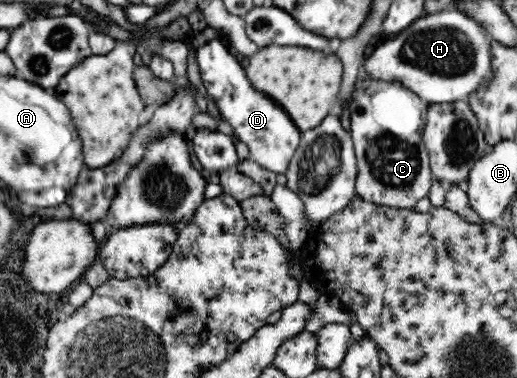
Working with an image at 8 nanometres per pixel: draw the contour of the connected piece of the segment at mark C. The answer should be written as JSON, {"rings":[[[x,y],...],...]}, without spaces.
{"rings":[[[362,76],[355,84],[349,114],[357,176],[356,192],[365,201],[409,208],[429,196],[434,177],[422,141],[429,103],[399,82]]]}

